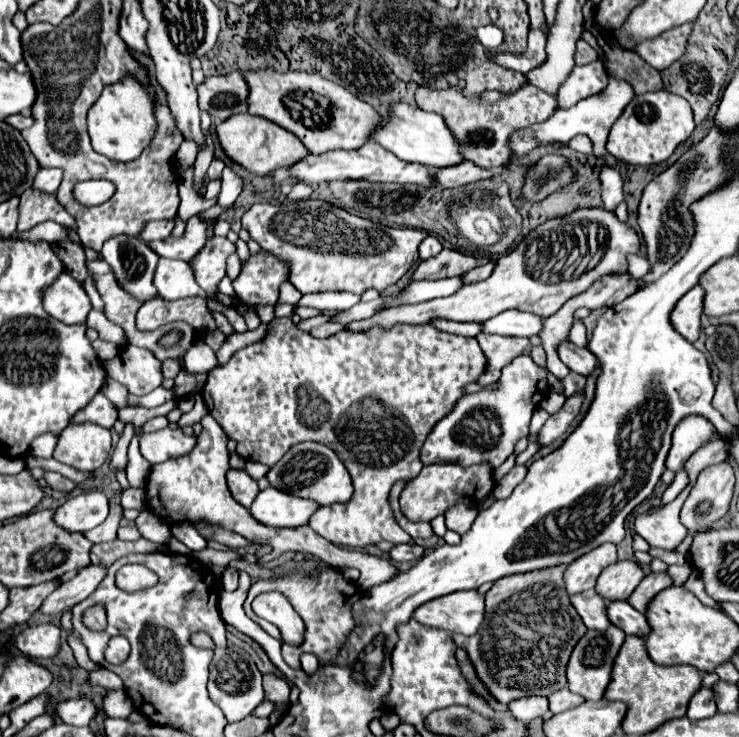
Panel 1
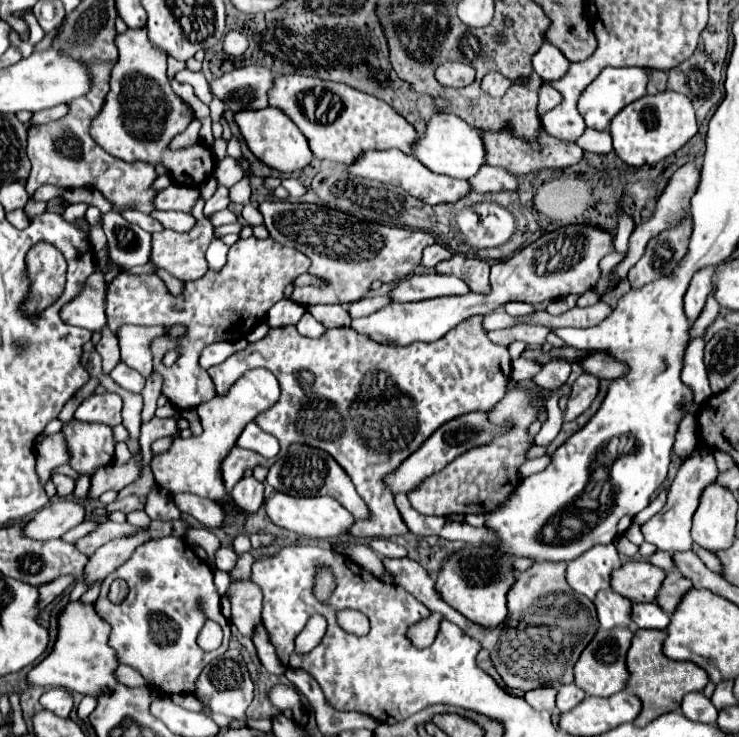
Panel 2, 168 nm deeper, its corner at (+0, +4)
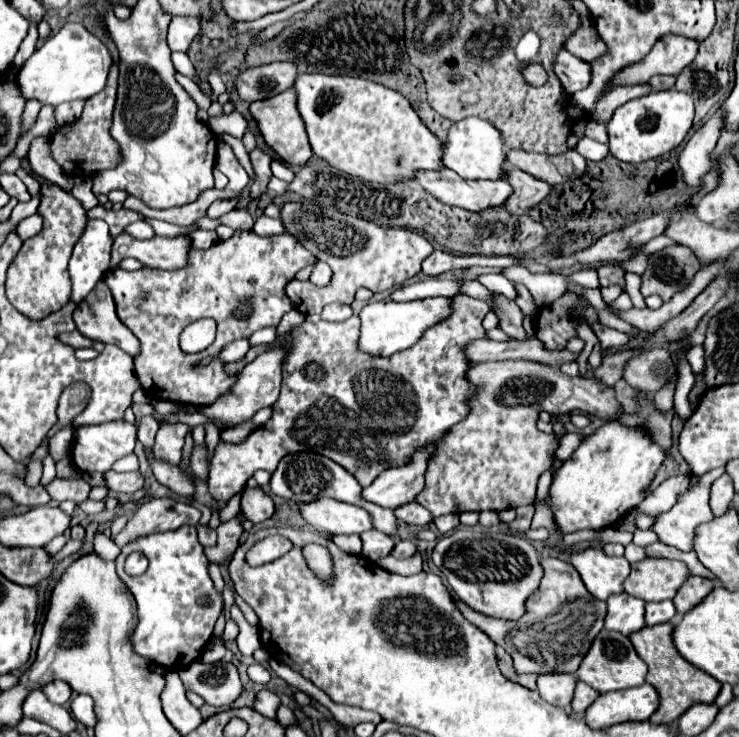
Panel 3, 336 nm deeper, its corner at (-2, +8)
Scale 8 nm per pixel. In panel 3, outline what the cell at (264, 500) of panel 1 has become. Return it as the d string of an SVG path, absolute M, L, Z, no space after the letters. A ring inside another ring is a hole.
M317 498L297 506L303 520L325 536L361 534L371 528L369 514L363 508L333 498Z

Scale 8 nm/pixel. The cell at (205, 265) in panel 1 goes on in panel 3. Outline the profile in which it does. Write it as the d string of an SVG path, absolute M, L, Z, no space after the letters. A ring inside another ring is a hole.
M119 234L111 250L111 268L117 268L123 258L137 258L149 268L177 270L185 268L191 250L189 236L153 236L149 240L135 240L129 234Z

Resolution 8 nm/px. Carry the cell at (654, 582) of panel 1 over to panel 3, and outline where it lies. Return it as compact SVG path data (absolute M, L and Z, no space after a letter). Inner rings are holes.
M689 576L685 584L677 590L677 596L673 598L673 604L679 614L689 612L695 604L699 604L709 592L713 590L713 582L701 576Z

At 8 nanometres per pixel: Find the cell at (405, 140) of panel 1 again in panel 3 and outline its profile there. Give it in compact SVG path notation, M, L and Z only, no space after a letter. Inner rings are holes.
M475 116L453 122L449 130L449 138L443 144L443 166L467 180L501 178L505 172L505 144L503 144L501 132L495 126L491 126L487 120L481 120Z

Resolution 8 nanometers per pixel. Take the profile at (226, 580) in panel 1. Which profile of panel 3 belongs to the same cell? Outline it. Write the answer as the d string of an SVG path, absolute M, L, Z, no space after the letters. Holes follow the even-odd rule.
M197 526L197 532L199 532L199 542L203 546L213 546L217 542L217 534L215 530L207 528L207 526Z

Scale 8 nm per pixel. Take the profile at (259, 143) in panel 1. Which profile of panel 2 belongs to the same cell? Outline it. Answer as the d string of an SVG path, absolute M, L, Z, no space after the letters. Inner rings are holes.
M267 106L261 110L243 110L235 114L235 122L239 124L241 134L247 140L247 146L251 148L251 152L269 168L275 168L283 174L291 174L311 164L313 154L309 152L307 138L293 124L293 120L287 114L283 114L283 110L273 106Z

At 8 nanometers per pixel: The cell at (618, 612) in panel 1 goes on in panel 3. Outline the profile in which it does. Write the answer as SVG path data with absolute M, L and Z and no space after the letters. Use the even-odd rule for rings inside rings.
M663 600L657 604L653 604L653 602L645 604L645 624L647 626L671 622L673 616L675 616L675 606L671 600Z

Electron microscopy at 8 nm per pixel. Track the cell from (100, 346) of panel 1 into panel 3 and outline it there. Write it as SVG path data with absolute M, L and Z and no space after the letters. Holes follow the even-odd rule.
M78 330L59 335L59 340L65 344L72 346L74 349L92 347L93 341L83 336Z

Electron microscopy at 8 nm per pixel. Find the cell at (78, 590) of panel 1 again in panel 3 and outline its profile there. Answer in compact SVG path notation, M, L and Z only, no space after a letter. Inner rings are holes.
M153 498L129 518L127 526L113 538L113 542L123 548L141 536L169 532L181 526L197 526L199 518L201 512L193 504L171 498Z

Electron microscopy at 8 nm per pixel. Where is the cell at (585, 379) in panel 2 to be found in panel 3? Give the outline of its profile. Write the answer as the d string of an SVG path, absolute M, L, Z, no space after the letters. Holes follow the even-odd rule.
M617 352L611 356L603 356L603 362L599 368L593 370L593 378L601 380L601 384L613 386L621 374L623 374L623 364L633 356L635 352Z

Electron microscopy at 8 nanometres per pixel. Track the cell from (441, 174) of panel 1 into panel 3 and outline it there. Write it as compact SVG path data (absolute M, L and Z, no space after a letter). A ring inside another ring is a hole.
M509 168L505 182L509 182L513 188L513 196L509 196L509 200L505 202L505 208L511 214L525 214L527 208L539 204L551 190L549 184L533 178L527 172L521 172L519 168Z

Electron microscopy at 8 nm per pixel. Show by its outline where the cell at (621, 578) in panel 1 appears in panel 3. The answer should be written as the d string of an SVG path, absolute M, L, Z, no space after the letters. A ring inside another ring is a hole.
M645 558L631 564L631 574L623 582L623 590L645 602L661 602L673 598L687 576L689 570L683 562Z

